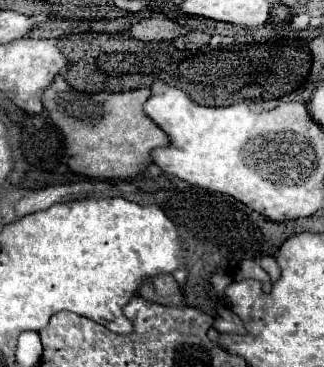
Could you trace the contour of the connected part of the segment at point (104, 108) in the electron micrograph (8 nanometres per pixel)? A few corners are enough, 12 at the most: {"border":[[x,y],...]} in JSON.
{"border":[[57,75],[41,101],[67,167],[135,177],[169,139],[149,89],[81,93]]}

